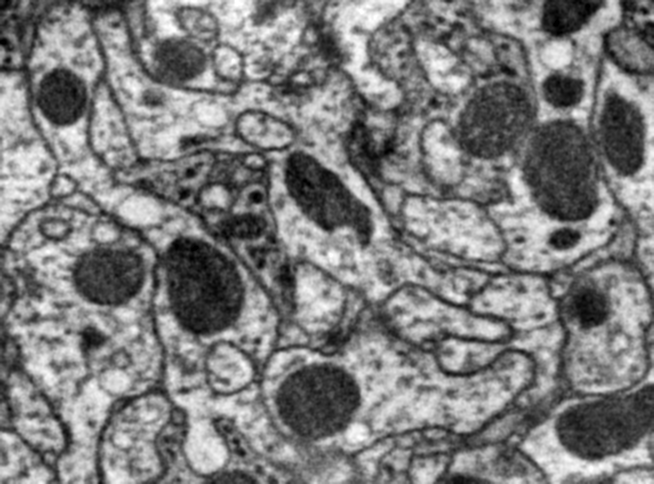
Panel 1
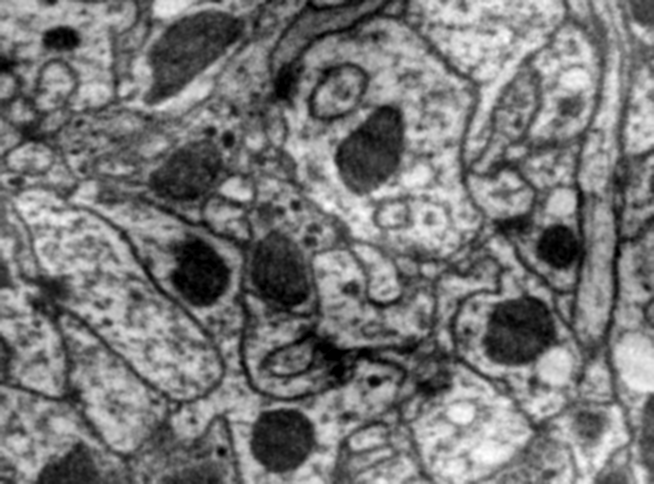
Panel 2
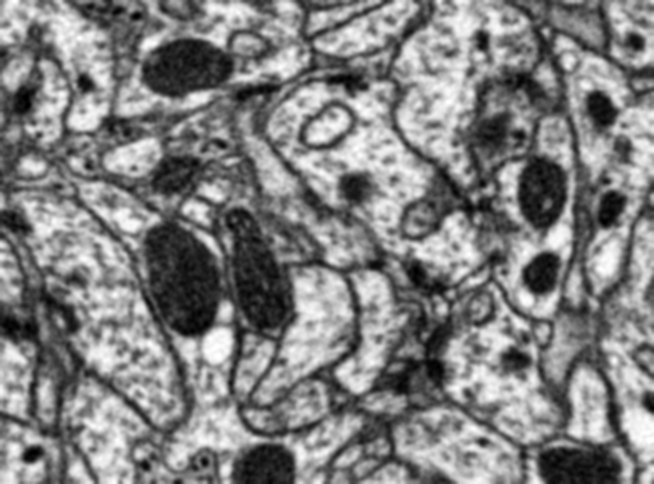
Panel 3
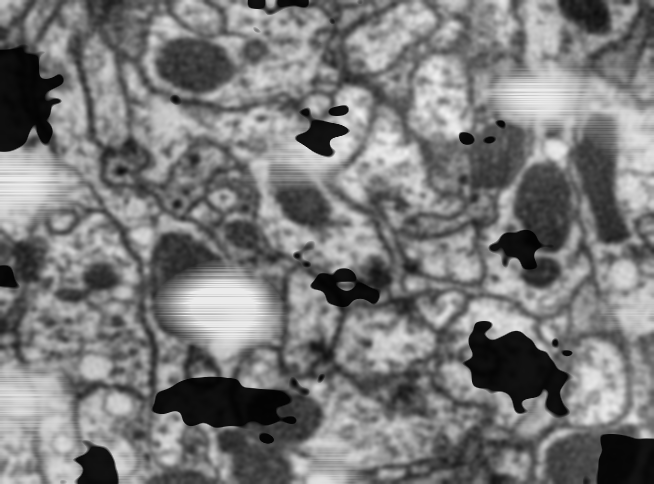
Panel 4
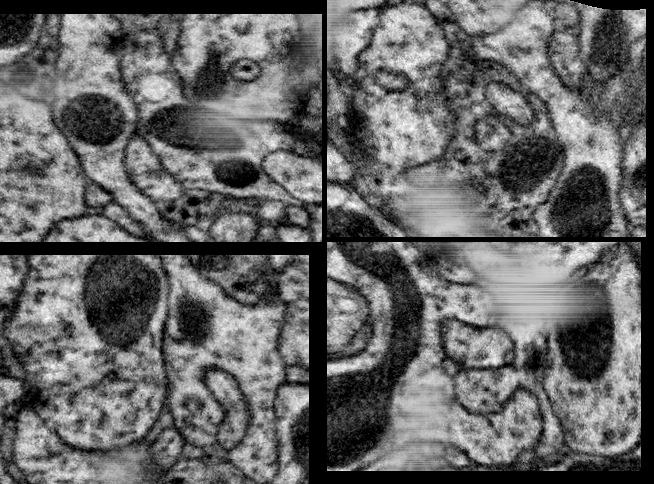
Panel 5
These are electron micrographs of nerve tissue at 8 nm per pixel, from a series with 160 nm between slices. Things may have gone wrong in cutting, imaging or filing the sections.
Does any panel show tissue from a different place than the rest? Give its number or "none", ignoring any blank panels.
none

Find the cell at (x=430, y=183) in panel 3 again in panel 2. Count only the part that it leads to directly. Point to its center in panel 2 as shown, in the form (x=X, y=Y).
(x=406, y=135)

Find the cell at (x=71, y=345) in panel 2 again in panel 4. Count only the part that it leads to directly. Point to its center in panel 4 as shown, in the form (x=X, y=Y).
(x=103, y=414)

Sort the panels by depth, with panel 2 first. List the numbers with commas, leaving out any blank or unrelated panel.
2, 3, 4, 1, 5

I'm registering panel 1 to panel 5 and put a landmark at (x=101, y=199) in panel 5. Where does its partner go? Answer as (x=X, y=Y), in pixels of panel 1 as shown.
(x=74, y=185)

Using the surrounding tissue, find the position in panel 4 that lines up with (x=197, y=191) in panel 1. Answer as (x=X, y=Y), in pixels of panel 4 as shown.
(x=186, y=196)

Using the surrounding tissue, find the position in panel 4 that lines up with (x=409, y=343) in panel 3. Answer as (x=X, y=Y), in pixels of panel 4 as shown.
(x=408, y=354)

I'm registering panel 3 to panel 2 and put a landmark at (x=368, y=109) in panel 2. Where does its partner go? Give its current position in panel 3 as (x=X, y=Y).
(x=353, y=143)

